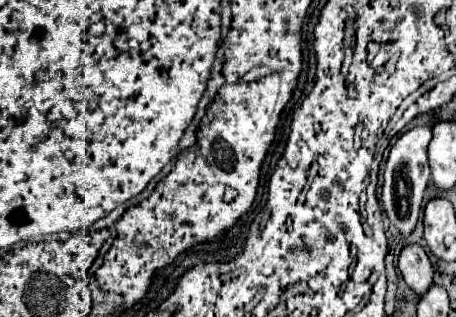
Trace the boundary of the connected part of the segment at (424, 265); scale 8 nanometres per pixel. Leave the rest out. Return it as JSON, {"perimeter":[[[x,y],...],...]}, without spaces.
{"perimeter":[[[419,244],[403,246],[403,250],[399,254],[399,270],[401,270],[405,282],[409,284],[409,288],[413,288],[417,294],[425,294],[427,286],[431,286],[431,282],[433,282],[431,260],[429,260],[427,252],[423,250],[423,246],[419,246]]]}

